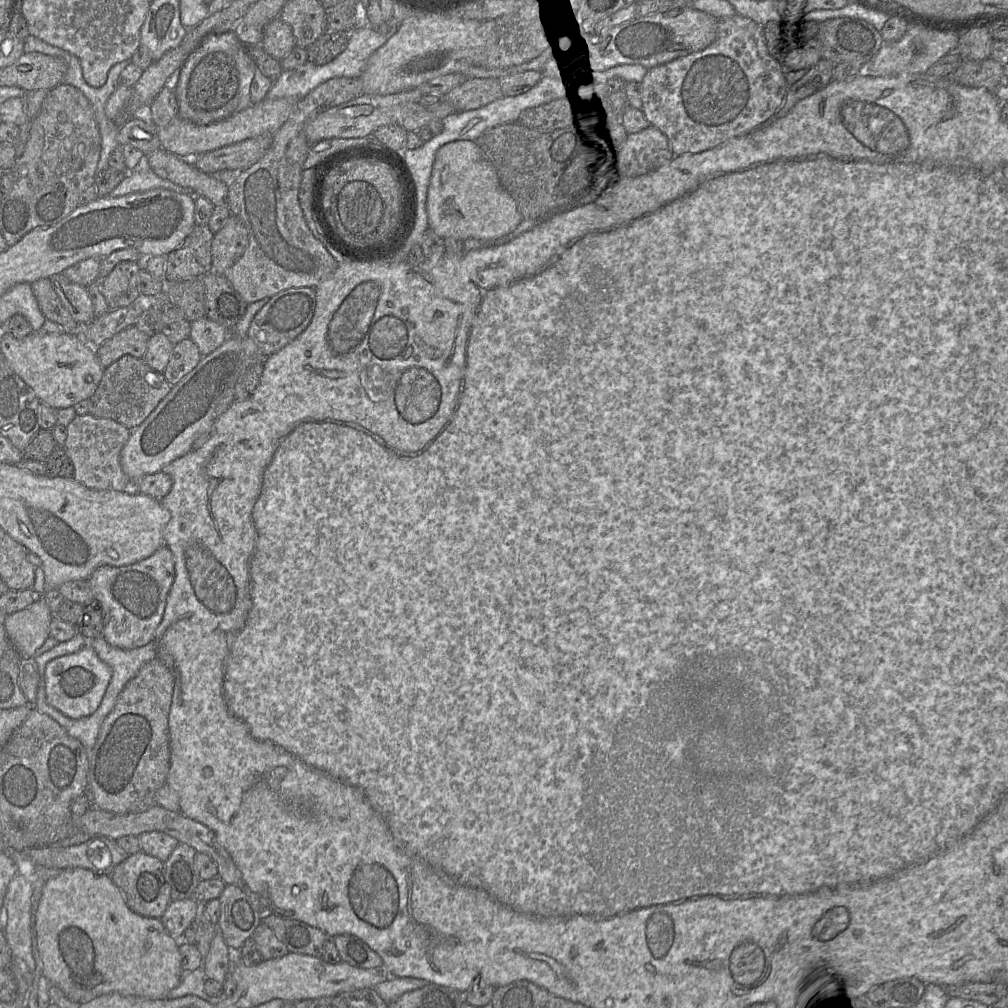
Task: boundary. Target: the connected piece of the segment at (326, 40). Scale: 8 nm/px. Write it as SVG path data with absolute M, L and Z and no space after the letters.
M324 32L306 48L307 61L324 65L335 59L347 47L349 32Z

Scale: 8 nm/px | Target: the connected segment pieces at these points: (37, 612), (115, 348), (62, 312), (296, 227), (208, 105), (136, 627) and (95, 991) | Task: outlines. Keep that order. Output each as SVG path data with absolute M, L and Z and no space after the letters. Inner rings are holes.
M43 596L25 609L6 616L3 625L22 658L32 658L50 637L52 618L53 614Z
M132 325L94 348L99 362L107 368L125 355L142 359L146 353L149 338Z
M41 278L30 285L46 319L59 324L64 333L80 334L81 325L63 306L49 278Z
M337 77L295 100L289 118L274 134L269 150L254 165L239 172L228 185L231 215L243 222L249 242L240 258L223 275L247 304L269 299L289 288L315 288L337 269L337 260L307 226L299 203L301 174L310 145L305 127L320 111L362 94L360 77Z
M233 31L205 37L176 72L172 85L178 102L178 116L207 125L222 120L251 105L250 85L256 64L247 47Z
M165 545L137 563L122 567L105 565L96 569L87 581L103 609L102 638L113 647L126 650L153 642L174 577L173 555Z
M86 868L63 869L43 888L34 917L34 929L44 976L72 1002L82 1004L112 992L164 999L181 981L181 955L177 941L169 935L160 919L132 911L110 876Z

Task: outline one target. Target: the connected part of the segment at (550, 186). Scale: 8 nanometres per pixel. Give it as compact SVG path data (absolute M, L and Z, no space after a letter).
M579 121L553 130L536 130L518 123L509 123L486 130L475 141L456 140L449 142L439 148L434 158L427 194L429 228L442 239L453 238L463 241L464 252L495 242L506 242L523 218L537 223L590 199L607 180L608 173L612 170L613 155L615 156L615 142L608 143L608 140L605 139L604 128L595 128L593 125L580 126Z

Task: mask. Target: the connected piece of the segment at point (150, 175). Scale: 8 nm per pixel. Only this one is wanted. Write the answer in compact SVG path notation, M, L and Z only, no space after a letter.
M144 167L139 172L127 174L124 180L107 197L117 198L157 188L190 194L188 190L177 187L173 182L159 177L150 167Z

